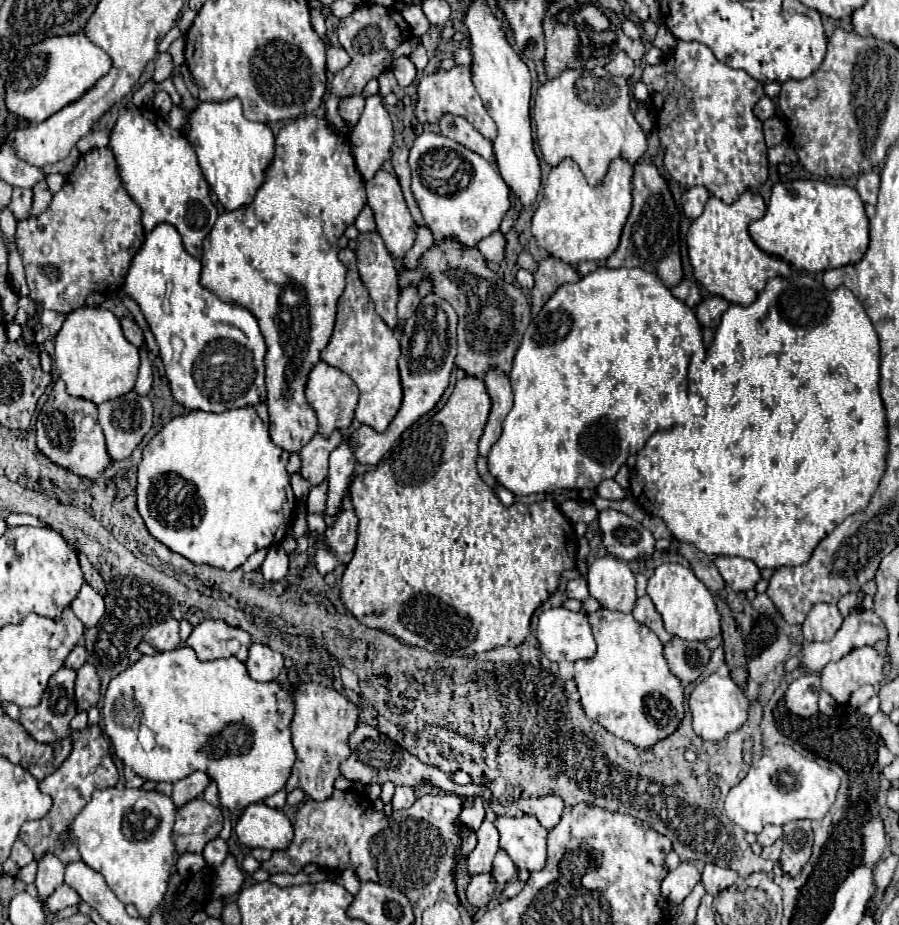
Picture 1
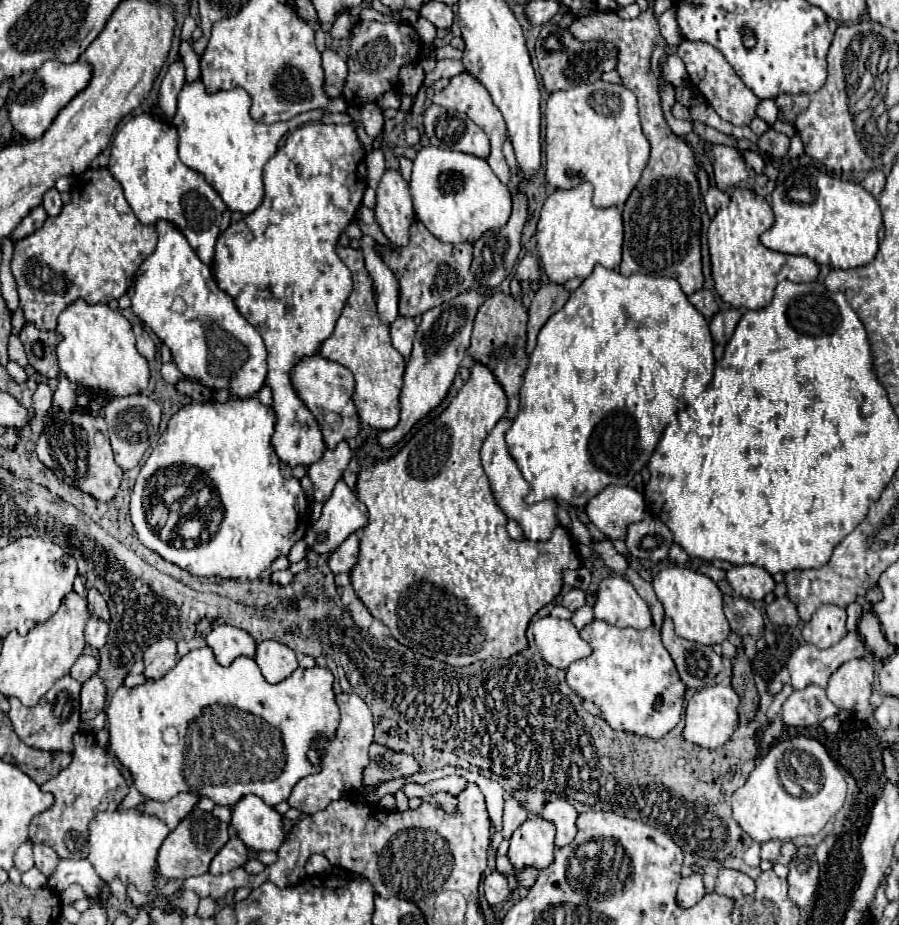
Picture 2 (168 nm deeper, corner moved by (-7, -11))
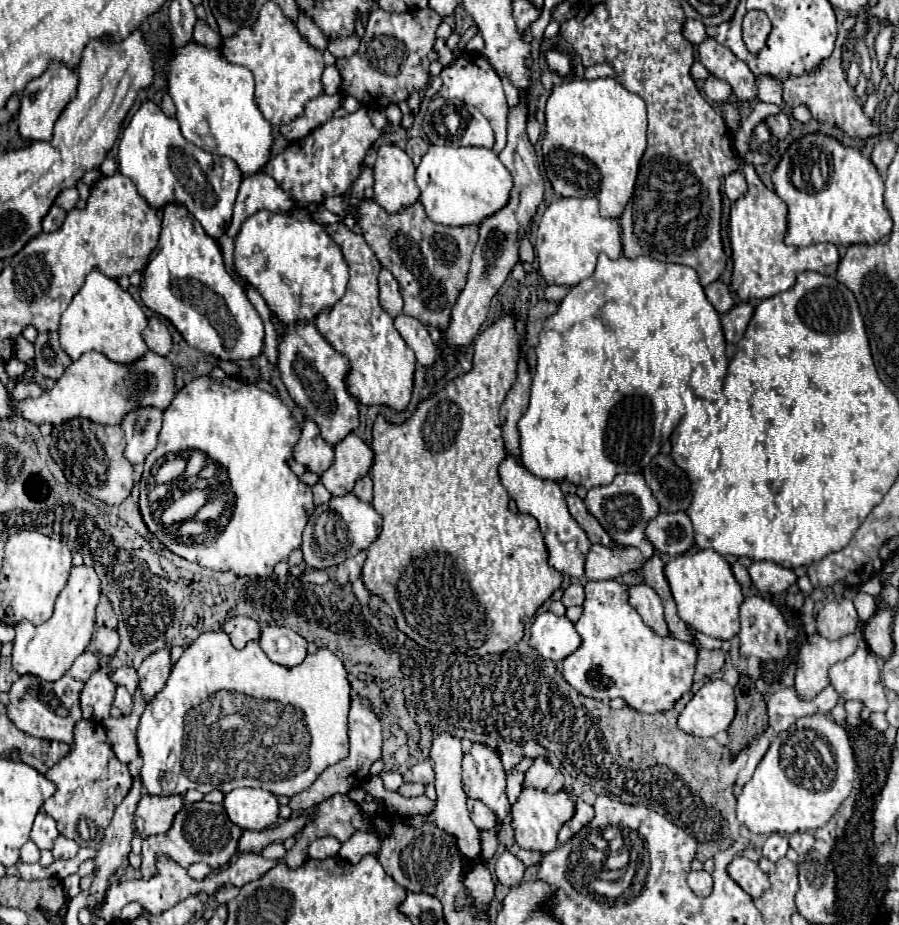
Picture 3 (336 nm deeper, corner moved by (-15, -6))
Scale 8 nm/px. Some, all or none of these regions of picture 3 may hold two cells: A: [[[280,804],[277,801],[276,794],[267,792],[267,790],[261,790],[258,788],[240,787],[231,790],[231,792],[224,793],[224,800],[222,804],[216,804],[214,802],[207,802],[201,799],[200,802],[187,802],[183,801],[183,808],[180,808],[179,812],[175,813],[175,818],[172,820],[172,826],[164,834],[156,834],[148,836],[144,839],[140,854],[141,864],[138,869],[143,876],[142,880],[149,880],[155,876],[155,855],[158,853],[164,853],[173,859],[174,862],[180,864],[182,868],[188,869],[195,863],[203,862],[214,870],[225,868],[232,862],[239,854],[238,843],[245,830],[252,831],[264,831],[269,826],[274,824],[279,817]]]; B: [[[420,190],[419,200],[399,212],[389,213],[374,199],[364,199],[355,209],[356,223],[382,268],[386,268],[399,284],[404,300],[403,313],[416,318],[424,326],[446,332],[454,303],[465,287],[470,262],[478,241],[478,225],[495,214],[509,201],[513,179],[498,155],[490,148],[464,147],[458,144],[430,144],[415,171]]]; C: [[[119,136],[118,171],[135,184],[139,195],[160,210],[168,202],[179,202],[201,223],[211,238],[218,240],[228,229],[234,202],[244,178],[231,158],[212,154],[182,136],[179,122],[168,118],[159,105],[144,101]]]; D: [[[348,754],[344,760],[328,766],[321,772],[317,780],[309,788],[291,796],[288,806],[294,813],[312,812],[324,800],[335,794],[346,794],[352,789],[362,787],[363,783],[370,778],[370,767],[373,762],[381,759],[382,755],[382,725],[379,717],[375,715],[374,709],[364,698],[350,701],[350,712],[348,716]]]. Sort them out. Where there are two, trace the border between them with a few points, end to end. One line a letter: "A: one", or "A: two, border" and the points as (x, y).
A: two, border (222, 804), (226, 815), (243, 831)
B: two, border (418, 200), (424, 213), (437, 223), (454, 226), (471, 223), (477, 225)
C: one
D: one

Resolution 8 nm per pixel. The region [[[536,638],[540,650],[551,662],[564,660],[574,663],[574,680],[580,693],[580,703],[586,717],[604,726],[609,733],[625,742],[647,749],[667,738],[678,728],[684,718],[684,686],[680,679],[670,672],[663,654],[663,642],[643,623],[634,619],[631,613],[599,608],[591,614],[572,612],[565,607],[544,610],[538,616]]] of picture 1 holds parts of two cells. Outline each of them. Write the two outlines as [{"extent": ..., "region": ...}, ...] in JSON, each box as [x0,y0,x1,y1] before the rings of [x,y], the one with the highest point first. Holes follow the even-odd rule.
[{"extent":[536,607,596,663],"region":[[[553,607],[544,610],[538,616],[538,626],[536,626],[536,638],[540,650],[551,662],[562,662],[564,660],[576,663],[576,660],[592,658],[596,654],[596,641],[587,614],[572,612],[565,607]]]},{"extent":[574,608,684,749],"region":[[[599,608],[587,615],[588,623],[596,641],[596,654],[592,658],[576,660],[574,680],[580,693],[580,703],[586,717],[604,726],[609,733],[625,742],[647,749],[667,738],[678,728],[684,718],[684,686],[680,679],[670,672],[663,654],[663,642],[643,623],[634,619],[631,613]]]}]

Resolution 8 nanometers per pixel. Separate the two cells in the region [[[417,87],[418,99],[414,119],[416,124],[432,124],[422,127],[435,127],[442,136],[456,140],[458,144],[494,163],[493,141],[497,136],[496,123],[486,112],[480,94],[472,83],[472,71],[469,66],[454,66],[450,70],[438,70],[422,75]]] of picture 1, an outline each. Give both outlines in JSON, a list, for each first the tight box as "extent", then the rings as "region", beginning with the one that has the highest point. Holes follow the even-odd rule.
[{"extent":[414,66,497,141],"region":[[[454,66],[450,70],[446,71],[435,71],[432,74],[428,73],[426,75],[422,75],[419,83],[418,83],[418,99],[415,107],[415,119],[414,122],[420,125],[422,124],[432,124],[432,126],[422,126],[422,127],[436,127],[438,122],[438,117],[442,116],[442,114],[454,114],[455,116],[461,116],[466,118],[466,120],[470,121],[470,124],[480,132],[480,134],[484,135],[488,140],[494,141],[497,136],[497,127],[496,123],[492,121],[492,117],[490,114],[486,112],[484,108],[484,104],[482,103],[482,99],[480,94],[476,91],[476,87],[474,87],[474,83],[472,83],[472,71],[470,71],[469,66]]]},{"extent":[435,114,494,163],"region":[[[442,114],[435,127],[442,136],[456,140],[458,144],[472,150],[490,163],[494,163],[493,141],[480,134],[469,120],[454,114]]]}]

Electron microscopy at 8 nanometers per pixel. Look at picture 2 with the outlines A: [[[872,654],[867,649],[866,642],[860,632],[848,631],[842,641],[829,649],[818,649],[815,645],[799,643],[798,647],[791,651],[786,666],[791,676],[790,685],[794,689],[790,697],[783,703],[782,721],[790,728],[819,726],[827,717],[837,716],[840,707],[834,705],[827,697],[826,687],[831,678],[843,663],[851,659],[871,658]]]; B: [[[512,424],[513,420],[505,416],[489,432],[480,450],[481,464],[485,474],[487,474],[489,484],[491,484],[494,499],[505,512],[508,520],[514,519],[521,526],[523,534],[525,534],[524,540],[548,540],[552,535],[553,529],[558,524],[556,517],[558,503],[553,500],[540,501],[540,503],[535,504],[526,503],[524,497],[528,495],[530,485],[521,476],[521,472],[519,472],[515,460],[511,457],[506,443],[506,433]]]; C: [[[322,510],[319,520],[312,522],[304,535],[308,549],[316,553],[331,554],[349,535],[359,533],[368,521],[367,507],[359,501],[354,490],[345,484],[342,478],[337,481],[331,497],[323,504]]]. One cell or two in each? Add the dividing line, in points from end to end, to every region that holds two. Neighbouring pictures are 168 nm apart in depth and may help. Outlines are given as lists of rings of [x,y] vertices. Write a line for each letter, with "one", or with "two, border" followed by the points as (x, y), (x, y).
A: two, border (825, 688), (817, 684), (809, 684), (794, 690)
B: one
C: one

